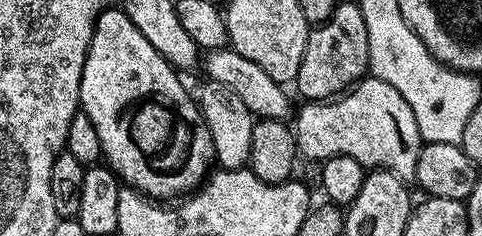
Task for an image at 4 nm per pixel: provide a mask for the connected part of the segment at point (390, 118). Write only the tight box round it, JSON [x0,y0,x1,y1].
[295,77,423,181]

